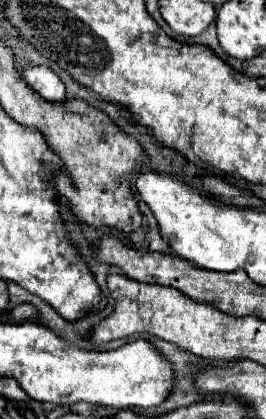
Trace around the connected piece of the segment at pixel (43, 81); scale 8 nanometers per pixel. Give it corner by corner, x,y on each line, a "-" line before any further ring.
37,66
37,68
25,68
21,72
21,78
27,82
27,86
39,94
47,102
63,102
65,100
65,86
59,80
59,76
47,68
47,66

